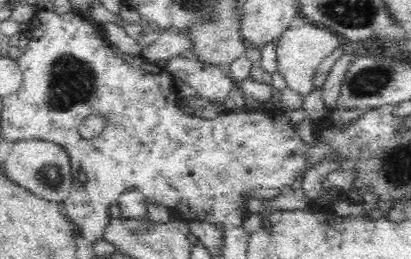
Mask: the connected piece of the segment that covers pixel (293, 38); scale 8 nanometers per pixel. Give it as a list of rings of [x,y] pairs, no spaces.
[[[297,22],[279,37],[276,49],[277,71],[284,77],[287,87],[298,92],[302,97],[308,95],[313,89],[314,75],[319,64],[337,46],[339,39],[333,32],[307,22]]]

